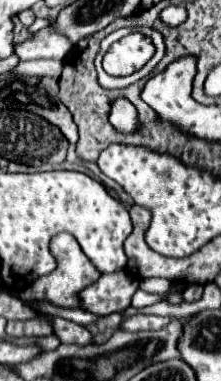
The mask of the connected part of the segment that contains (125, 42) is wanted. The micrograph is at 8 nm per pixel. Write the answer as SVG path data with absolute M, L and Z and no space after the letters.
M135 32L121 38L107 50L107 54L103 56L103 70L109 76L129 76L141 70L153 54L155 46L151 44L151 40Z

